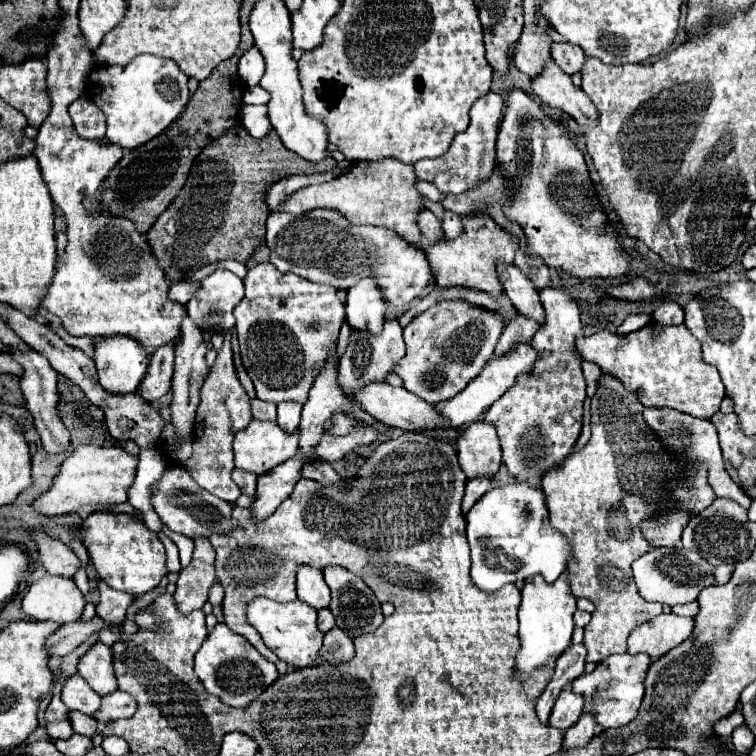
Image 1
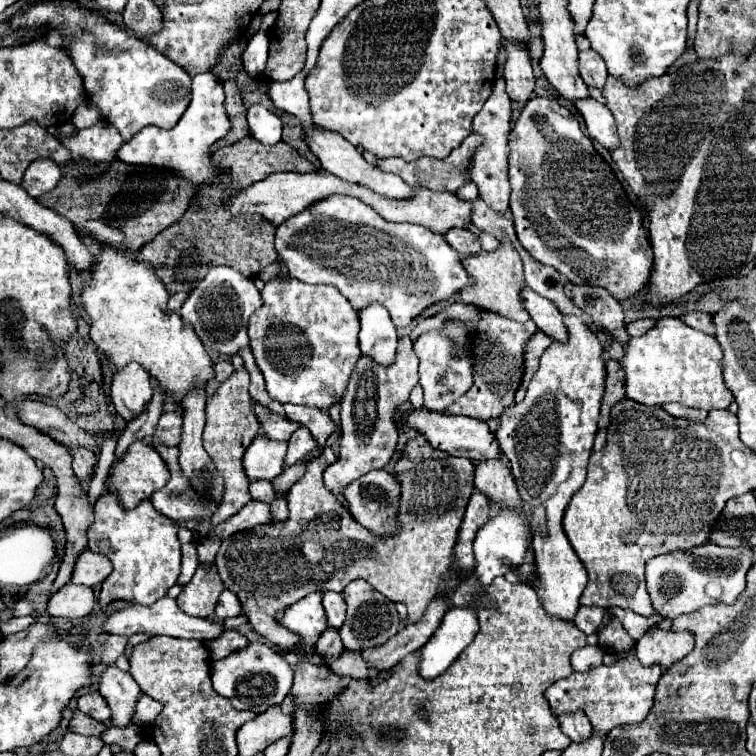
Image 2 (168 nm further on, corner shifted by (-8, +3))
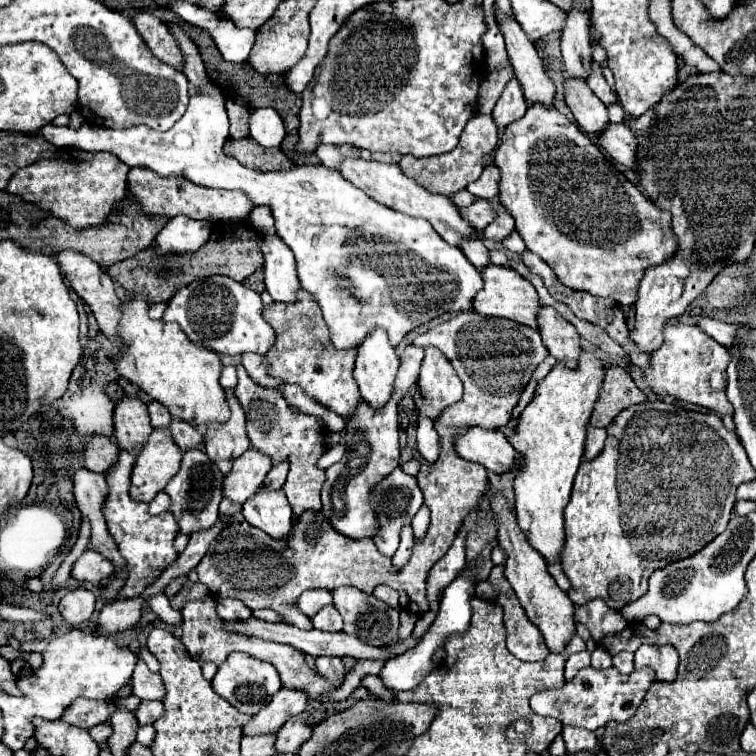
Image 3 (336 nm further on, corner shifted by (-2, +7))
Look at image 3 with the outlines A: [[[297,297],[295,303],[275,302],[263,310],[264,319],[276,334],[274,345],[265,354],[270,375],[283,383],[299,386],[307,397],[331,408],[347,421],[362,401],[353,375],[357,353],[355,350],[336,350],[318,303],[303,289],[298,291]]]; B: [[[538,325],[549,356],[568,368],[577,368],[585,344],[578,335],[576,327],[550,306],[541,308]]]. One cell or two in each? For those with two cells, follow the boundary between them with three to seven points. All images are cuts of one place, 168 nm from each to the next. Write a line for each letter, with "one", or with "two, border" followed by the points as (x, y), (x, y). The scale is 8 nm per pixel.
A: one
B: one

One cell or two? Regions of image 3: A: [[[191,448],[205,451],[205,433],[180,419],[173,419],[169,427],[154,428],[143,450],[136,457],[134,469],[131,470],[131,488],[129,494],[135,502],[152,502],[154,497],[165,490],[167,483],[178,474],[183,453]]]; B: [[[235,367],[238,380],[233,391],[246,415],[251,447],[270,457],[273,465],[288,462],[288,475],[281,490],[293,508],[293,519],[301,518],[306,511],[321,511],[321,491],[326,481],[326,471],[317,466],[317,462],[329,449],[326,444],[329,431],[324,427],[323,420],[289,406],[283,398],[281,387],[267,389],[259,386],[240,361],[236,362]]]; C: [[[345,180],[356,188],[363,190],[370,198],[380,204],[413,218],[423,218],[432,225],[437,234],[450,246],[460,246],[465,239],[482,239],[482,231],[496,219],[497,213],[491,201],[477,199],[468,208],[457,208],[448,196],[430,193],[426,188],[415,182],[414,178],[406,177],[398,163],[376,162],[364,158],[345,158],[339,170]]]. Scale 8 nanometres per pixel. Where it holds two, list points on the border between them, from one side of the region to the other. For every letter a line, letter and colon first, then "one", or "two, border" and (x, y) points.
A: two, border (169, 427), (174, 443), (183, 452)
B: one
C: two, border (459, 209), (460, 214), (481, 232)

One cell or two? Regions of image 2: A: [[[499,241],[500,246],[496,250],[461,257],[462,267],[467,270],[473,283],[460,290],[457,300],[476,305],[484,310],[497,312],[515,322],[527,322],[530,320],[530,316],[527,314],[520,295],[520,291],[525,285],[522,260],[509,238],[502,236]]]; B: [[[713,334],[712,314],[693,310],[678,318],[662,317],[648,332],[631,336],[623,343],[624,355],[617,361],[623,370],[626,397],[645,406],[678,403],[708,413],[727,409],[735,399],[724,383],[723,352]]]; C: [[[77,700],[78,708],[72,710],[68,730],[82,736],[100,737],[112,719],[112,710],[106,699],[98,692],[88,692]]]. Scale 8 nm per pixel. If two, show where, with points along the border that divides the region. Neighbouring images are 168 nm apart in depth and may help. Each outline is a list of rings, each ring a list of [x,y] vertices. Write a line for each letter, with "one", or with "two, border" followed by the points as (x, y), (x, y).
A: one
B: two, border (680, 317), (688, 325), (712, 335)
C: two, border (76, 709), (91, 716), (106, 725)

